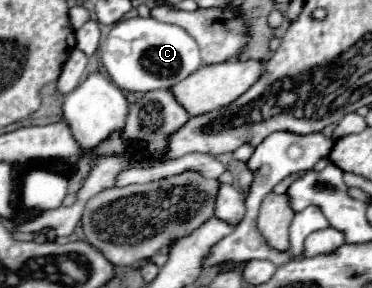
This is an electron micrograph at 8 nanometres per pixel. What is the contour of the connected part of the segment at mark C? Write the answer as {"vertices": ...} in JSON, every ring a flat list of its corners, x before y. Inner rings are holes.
{"vertices":[[140,16,116,22,106,40,100,44,100,56,114,84,126,92,172,88,202,66,198,44,190,38,190,34,186,34,186,30,176,24,162,24]]}

